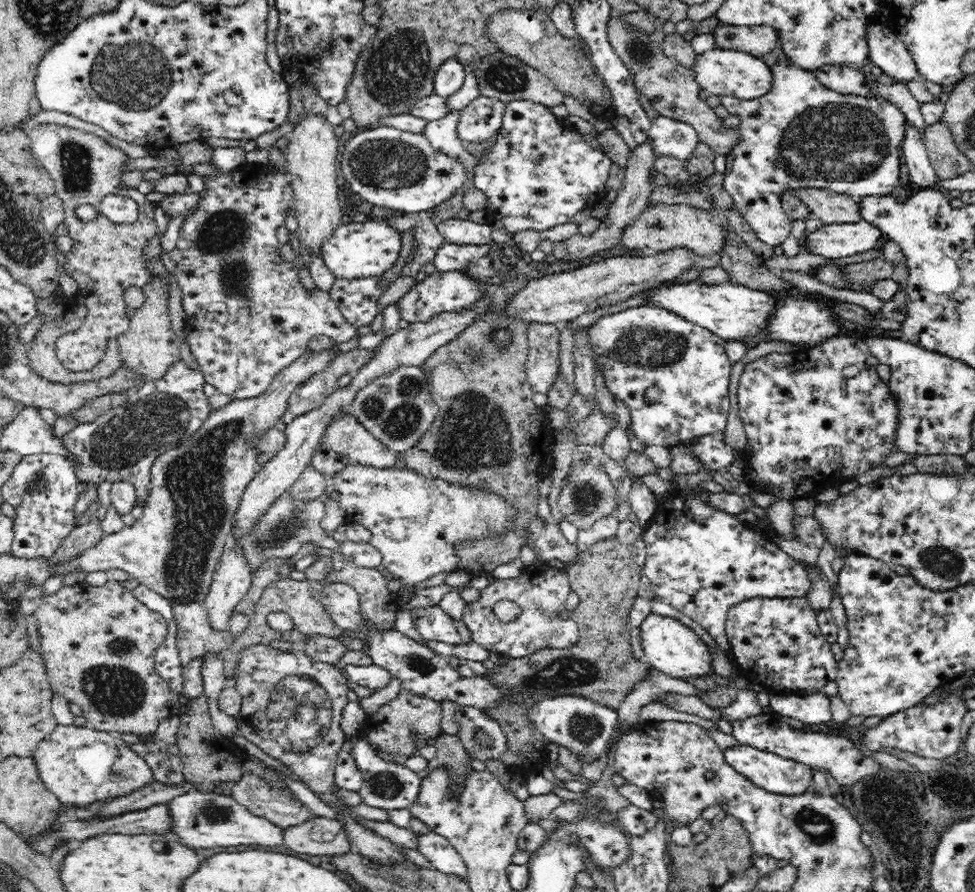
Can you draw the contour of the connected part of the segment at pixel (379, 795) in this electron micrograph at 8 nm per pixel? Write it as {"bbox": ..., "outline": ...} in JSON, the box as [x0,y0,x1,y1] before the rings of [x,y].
{"bbox":[352,737,422,810],"outline":[[[356,737],[352,739],[352,757],[362,773],[362,786],[360,787],[360,797],[362,802],[372,808],[384,808],[384,810],[394,810],[409,807],[414,799],[418,798],[421,787],[422,775],[408,770],[403,763],[386,762],[381,759],[376,751],[372,750],[370,743],[366,739]]]}

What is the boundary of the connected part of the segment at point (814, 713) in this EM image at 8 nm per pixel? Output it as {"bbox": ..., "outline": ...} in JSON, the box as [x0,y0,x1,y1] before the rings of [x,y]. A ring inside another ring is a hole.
{"bbox":[769,691,832,725],"outline":[[[770,691],[769,708],[776,715],[790,716],[809,725],[831,720],[832,705],[829,697],[823,693],[802,696]]]}

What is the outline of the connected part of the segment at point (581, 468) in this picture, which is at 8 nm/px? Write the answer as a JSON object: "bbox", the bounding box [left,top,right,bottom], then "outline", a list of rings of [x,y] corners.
{"bbox":[557,457,618,530],"outline":[[[584,457],[571,464],[569,481],[563,486],[557,504],[564,521],[579,530],[588,530],[601,518],[612,515],[616,509],[616,502],[618,493],[602,464],[591,458],[585,460]]]}

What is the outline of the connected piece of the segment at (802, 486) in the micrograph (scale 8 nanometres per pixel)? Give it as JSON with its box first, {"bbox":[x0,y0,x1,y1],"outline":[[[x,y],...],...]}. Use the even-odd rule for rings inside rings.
{"bbox":[737,335,896,540],"outline":[[[838,335],[815,347],[790,353],[772,352],[744,366],[737,397],[747,440],[747,453],[743,458],[745,481],[755,489],[769,490],[776,497],[768,508],[764,508],[766,520],[758,519],[758,523],[779,538],[791,540],[796,535],[793,500],[806,496],[818,498],[824,488],[860,476],[880,465],[884,456],[896,452],[891,444],[895,434],[896,402],[887,382],[876,372],[880,361],[868,350],[865,340]],[[846,366],[856,366],[860,371],[854,377],[844,378],[842,370]]]}

